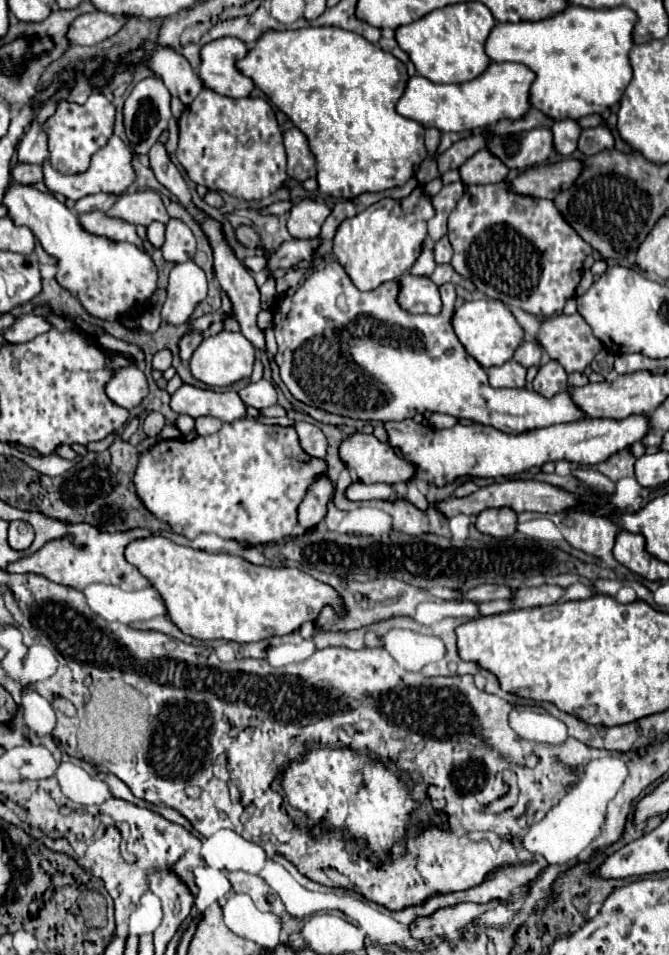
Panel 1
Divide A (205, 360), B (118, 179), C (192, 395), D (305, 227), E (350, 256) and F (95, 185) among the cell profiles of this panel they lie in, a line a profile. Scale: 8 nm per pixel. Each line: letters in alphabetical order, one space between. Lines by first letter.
A
B F
C
D
E

